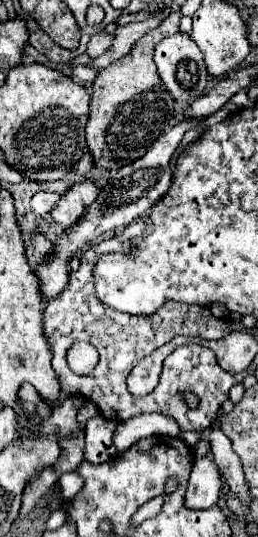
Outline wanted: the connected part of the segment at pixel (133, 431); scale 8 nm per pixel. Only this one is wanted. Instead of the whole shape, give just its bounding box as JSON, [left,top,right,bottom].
[114,413,180,453]

